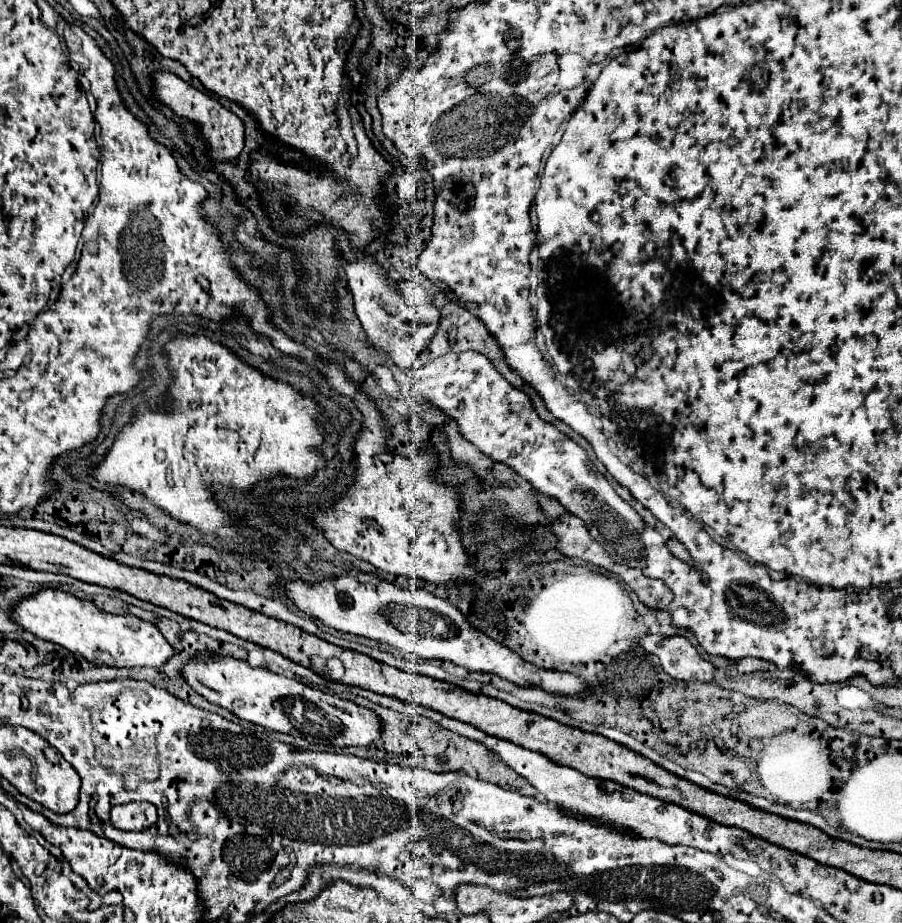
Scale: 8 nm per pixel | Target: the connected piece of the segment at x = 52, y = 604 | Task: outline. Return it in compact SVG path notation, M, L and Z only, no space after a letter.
M44 589L20 601L14 621L40 639L58 643L72 653L80 653L86 661L106 667L152 667L162 671L176 649L164 639L154 623L134 615L110 615L92 605L92 601L76 599L58 589Z

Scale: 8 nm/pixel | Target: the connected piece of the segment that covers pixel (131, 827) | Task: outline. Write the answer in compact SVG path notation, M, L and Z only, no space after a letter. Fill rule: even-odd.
M132 801L124 805L116 805L110 811L112 825L124 831L144 831L150 829L158 821L158 811L148 801Z

